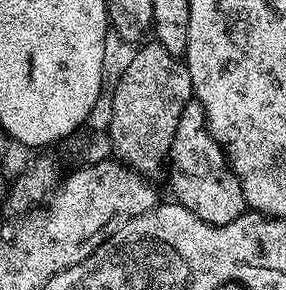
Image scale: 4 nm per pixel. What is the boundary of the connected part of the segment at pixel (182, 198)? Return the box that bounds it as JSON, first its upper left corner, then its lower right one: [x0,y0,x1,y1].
[169,101,248,225]

